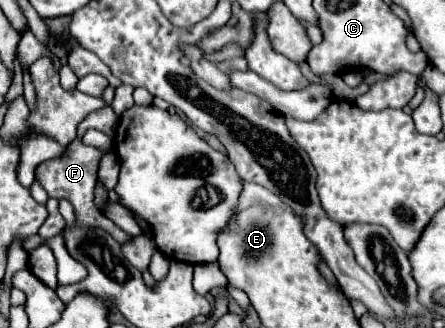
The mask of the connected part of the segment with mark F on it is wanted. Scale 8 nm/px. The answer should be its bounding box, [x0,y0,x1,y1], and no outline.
[36,138,132,244]

